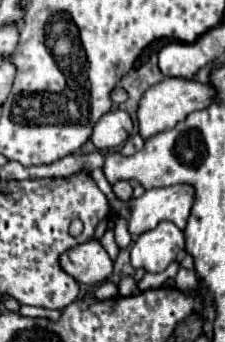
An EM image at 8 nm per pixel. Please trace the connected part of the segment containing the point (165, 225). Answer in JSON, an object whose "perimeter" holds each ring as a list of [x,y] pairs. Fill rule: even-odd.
{"perimeter":[[[170,221],[158,223],[156,229],[142,233],[132,251],[130,263],[134,269],[142,267],[148,273],[164,271],[184,247],[184,233]]]}

